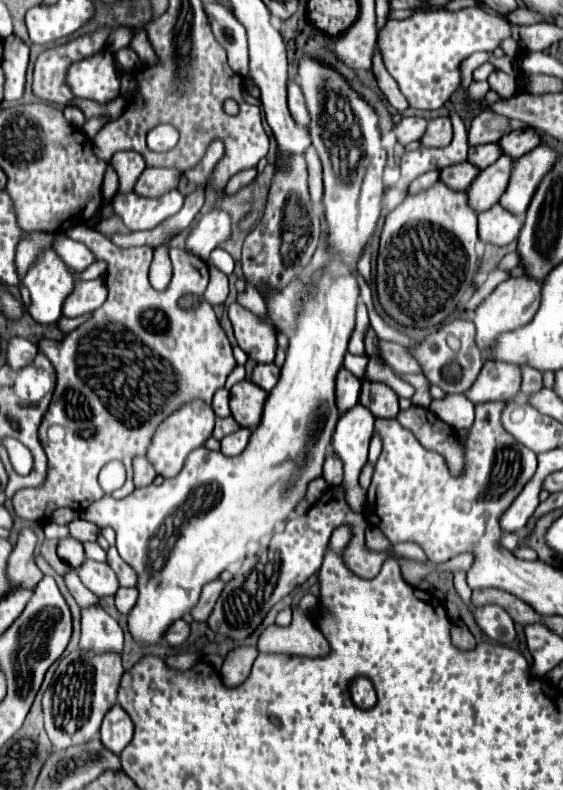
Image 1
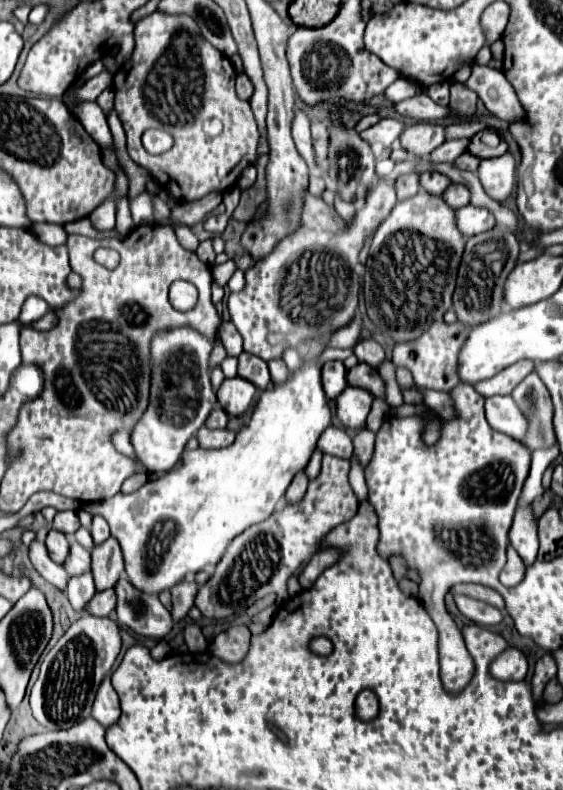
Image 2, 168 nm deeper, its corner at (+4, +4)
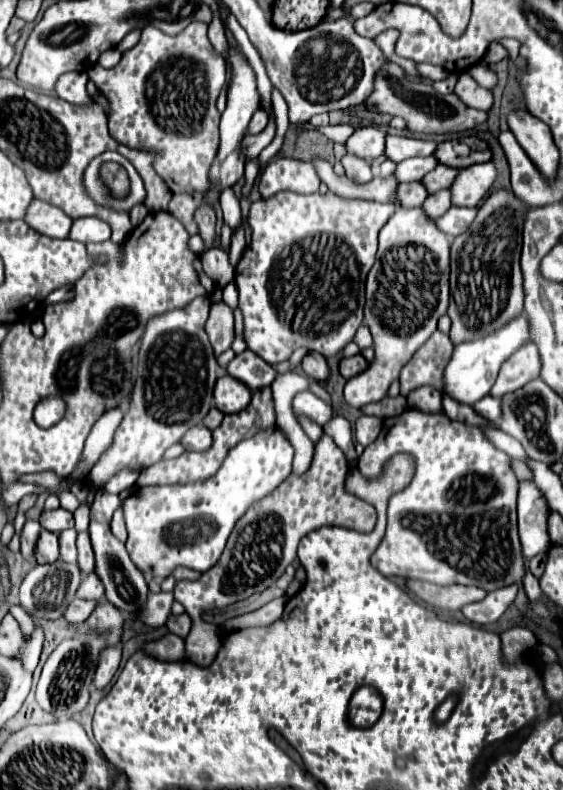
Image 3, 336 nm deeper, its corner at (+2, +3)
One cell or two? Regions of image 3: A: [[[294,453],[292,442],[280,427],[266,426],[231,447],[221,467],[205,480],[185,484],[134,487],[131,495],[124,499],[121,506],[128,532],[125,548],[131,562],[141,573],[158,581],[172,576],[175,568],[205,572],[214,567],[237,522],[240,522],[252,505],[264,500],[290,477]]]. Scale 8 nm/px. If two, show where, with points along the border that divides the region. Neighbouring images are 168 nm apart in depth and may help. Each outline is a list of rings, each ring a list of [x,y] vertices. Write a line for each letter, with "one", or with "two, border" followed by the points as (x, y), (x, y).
A: one

